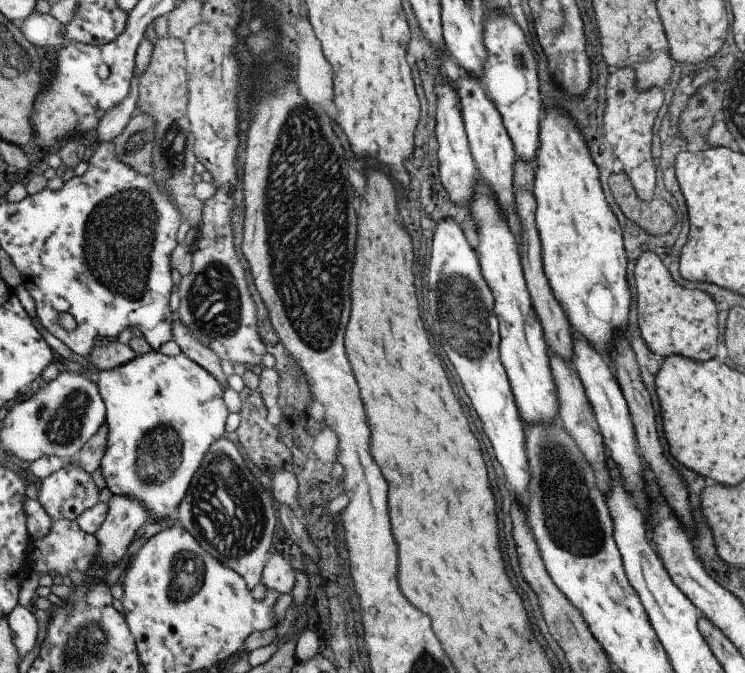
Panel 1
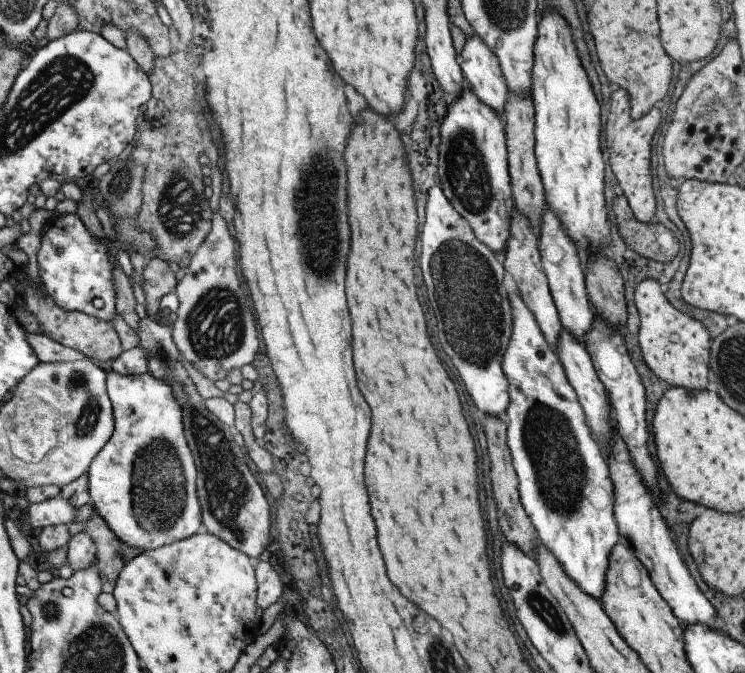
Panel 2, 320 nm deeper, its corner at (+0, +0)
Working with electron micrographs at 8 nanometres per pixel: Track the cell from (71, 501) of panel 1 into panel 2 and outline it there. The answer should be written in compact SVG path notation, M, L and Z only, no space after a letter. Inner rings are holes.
M58 496L32 505L27 510L27 522L34 533L46 526L65 525L74 517L75 509Z

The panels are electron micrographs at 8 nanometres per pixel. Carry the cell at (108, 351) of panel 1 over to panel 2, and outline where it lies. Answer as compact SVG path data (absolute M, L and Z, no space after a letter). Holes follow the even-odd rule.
M14 267L7 276L7 282L14 288L15 302L27 310L33 318L36 318L38 327L41 328L41 335L53 339L61 346L83 353L87 358L97 360L102 366L107 366L110 361L122 353L119 338L111 323L89 316L84 312L63 310L49 298L45 289L39 287L39 283L31 281L23 268Z

